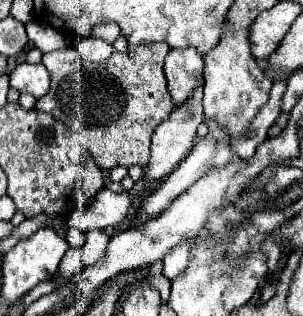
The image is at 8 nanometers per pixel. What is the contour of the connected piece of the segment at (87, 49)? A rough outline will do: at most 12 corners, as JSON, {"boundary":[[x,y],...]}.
{"boundary":[[93,36],[81,38],[75,48],[85,60],[108,60],[112,44]]}

